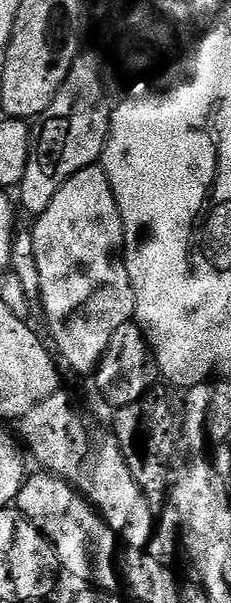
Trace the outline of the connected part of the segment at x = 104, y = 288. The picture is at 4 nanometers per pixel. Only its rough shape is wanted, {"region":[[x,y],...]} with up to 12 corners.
{"region":[[94,164],[31,226],[55,356],[95,374],[136,315]]}

